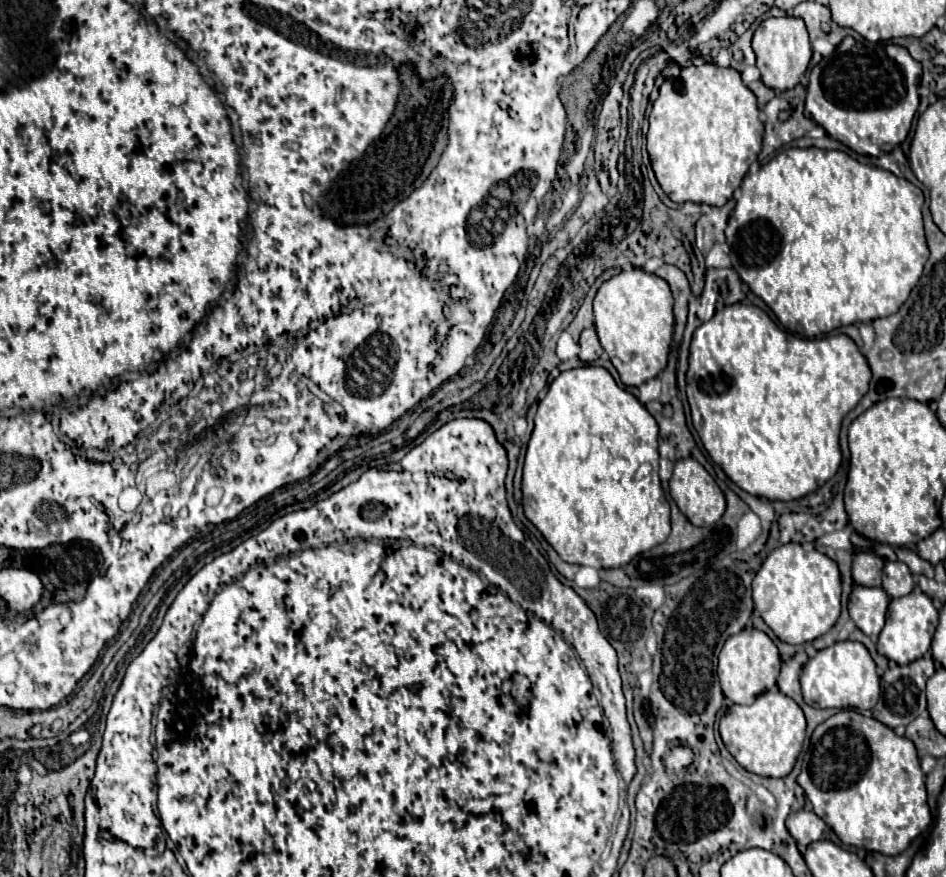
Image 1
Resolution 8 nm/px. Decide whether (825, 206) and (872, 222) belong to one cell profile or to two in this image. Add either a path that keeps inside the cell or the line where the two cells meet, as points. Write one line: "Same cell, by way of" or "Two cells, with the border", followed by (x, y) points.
Same cell, by way of (845, 212), (867, 215)

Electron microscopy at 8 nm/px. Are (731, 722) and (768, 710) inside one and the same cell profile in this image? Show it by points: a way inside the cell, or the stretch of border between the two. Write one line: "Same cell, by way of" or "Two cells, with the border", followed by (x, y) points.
Same cell, by way of (740, 722)

